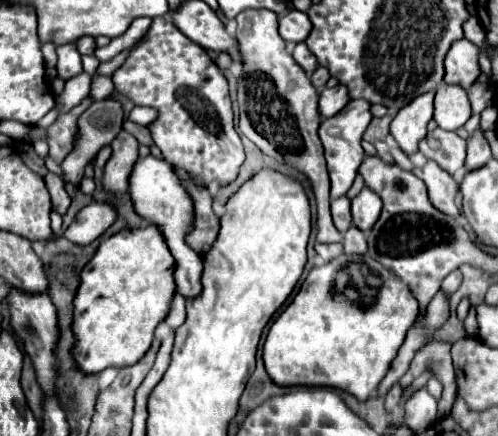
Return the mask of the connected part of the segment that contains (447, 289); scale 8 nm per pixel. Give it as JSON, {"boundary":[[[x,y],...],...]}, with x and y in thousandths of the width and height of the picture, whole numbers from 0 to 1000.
{"boundary":[[[910,619],[906,628],[894,633],[894,642],[890,642],[890,651],[886,651],[886,665],[890,665],[890,674],[894,674],[898,683],[906,683],[906,679],[918,670],[922,656],[926,656],[926,624],[922,624],[922,619]]]}

